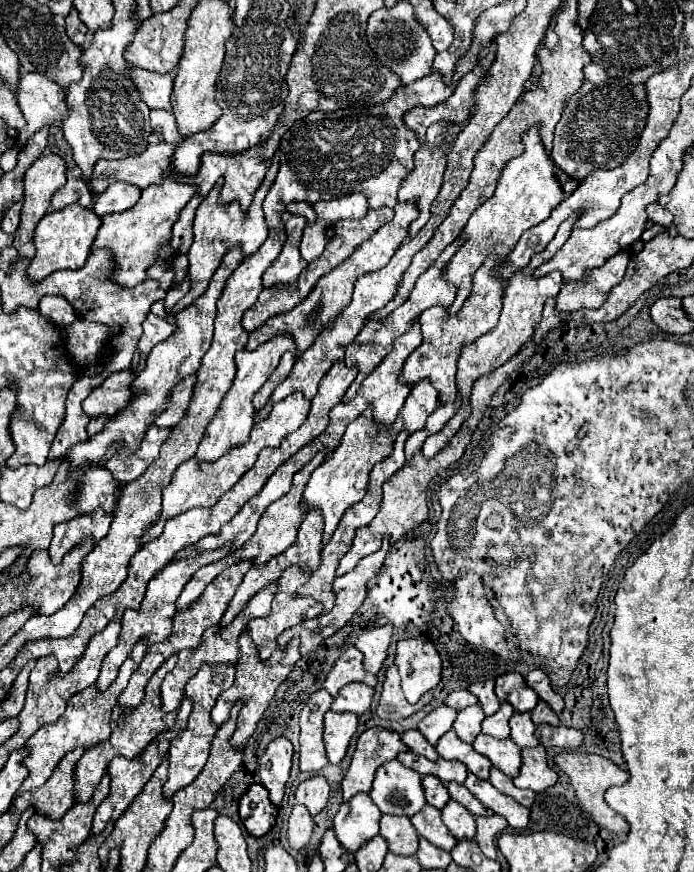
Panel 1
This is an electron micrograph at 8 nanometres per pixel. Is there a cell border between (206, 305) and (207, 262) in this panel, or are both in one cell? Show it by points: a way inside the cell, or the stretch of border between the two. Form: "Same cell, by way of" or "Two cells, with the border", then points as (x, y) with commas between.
Two cells, with the border (187, 308), (190, 307), (190, 304), (194, 303), (194, 300), (199, 300), (202, 294), (206, 292), (214, 272), (220, 267), (222, 258), (226, 255)

